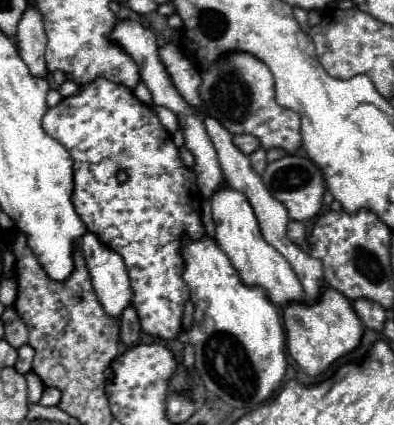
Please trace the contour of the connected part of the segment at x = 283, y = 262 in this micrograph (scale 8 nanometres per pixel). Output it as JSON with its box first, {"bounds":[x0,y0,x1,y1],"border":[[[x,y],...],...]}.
{"bounds":[210,186,304,306],"border":[[[224,186],[212,194],[210,202],[212,202],[212,220],[216,226],[216,240],[220,248],[226,252],[226,256],[230,258],[232,266],[238,270],[244,284],[262,286],[268,298],[276,306],[284,306],[286,302],[292,302],[292,300],[302,302],[304,290],[298,276],[294,274],[288,260],[276,248],[266,244],[266,240],[262,238],[254,210],[246,200],[246,196],[242,192],[236,192],[234,188]]]}

